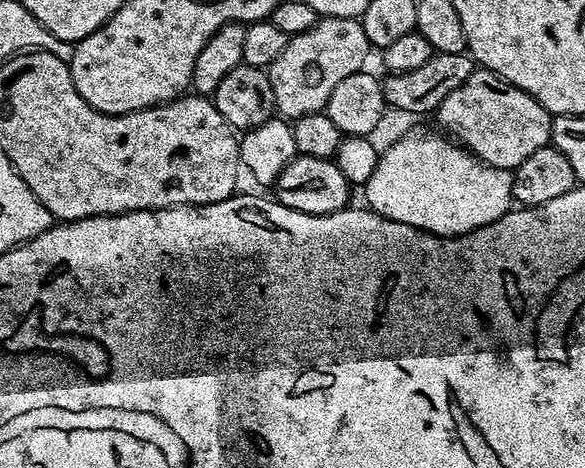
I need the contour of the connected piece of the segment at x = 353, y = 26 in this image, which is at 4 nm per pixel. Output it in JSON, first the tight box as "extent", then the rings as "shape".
{"extent":[265,17,372,120],"shape":[[[320,17],[305,32],[290,35],[285,52],[265,70],[272,85],[274,109],[288,120],[326,111],[333,88],[337,88],[345,76],[364,69],[368,65],[367,53],[372,50],[359,18]]]}

